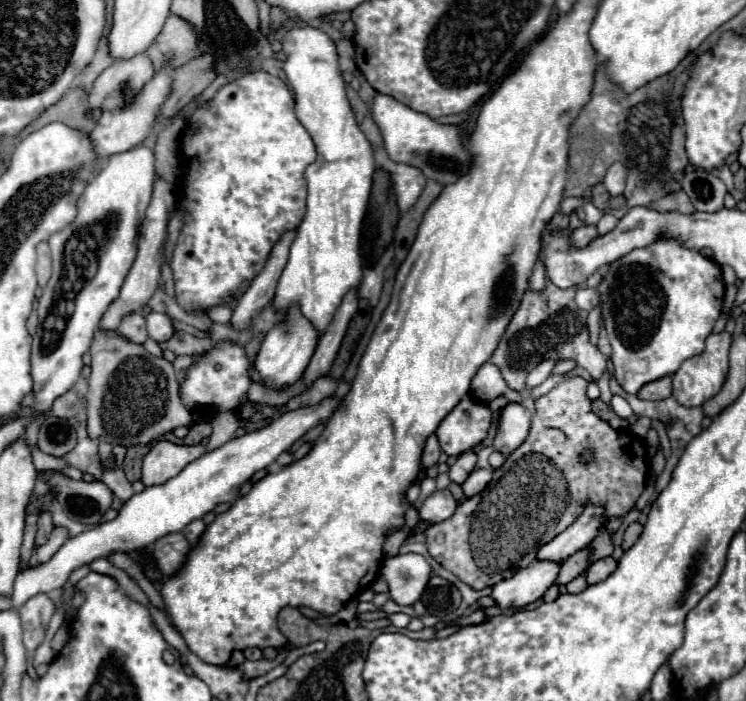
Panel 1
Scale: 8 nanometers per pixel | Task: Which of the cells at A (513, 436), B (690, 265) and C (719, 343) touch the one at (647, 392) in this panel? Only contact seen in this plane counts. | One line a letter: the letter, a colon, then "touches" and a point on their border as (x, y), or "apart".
A: apart
B: touches (651, 381)
C: touches (672, 385)

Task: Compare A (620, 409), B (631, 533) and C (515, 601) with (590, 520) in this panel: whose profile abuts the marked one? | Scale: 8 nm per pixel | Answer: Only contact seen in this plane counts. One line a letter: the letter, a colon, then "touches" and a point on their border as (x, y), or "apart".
A: apart
B: apart
C: touches (549, 559)

